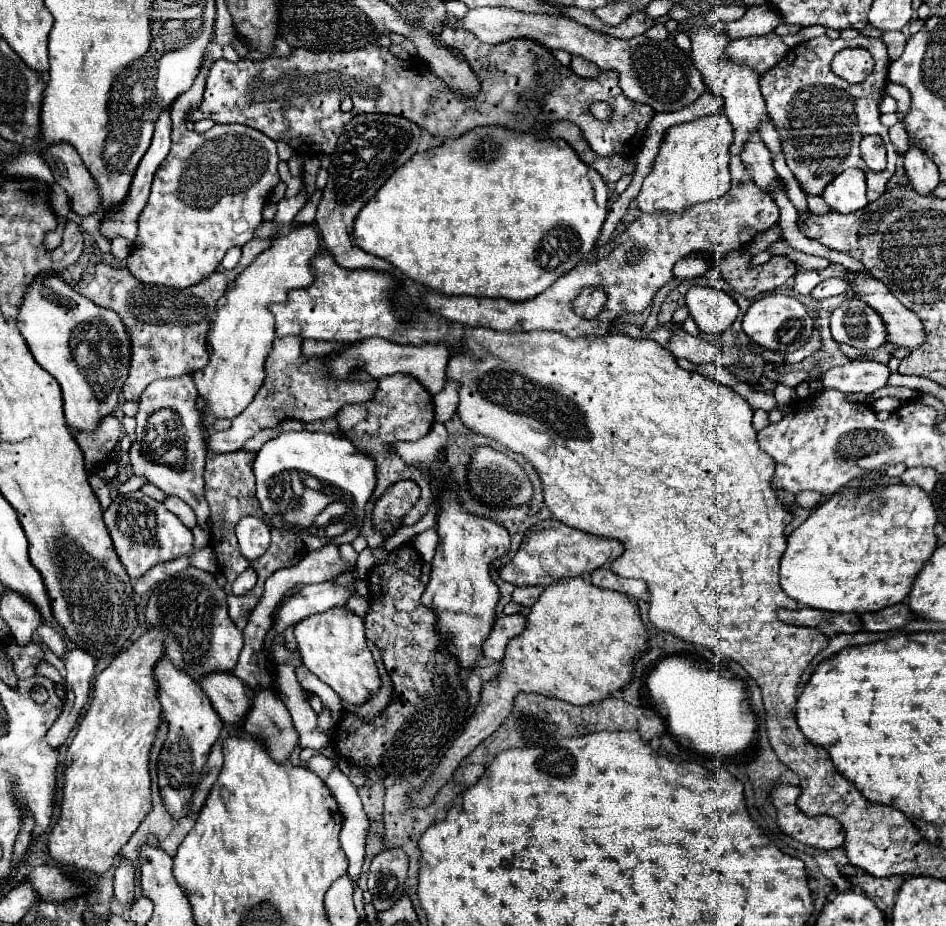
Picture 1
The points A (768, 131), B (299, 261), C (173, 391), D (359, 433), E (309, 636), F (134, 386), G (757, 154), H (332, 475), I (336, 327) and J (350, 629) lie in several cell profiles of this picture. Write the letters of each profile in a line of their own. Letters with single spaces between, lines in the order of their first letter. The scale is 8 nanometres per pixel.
A
B
C
D
E J
F
G
H
I

